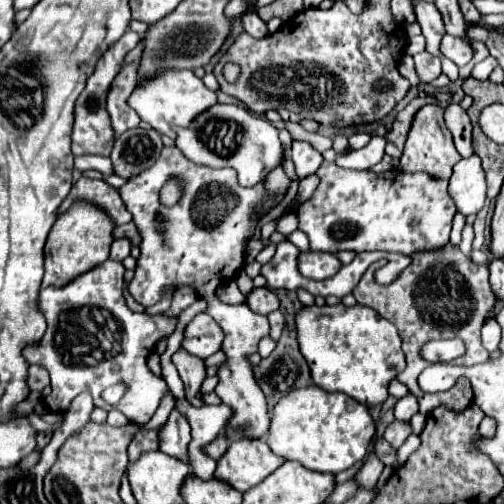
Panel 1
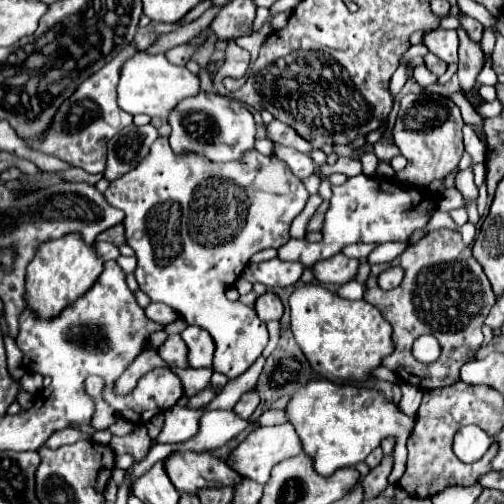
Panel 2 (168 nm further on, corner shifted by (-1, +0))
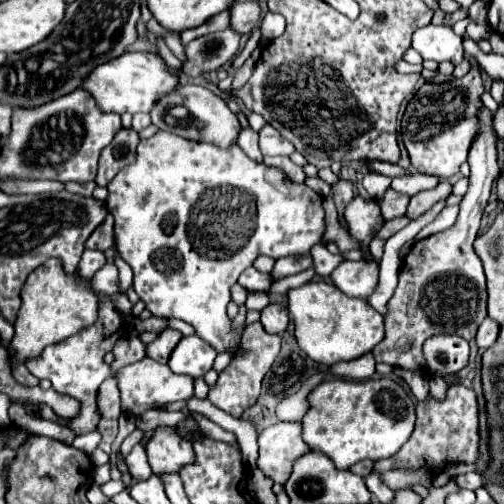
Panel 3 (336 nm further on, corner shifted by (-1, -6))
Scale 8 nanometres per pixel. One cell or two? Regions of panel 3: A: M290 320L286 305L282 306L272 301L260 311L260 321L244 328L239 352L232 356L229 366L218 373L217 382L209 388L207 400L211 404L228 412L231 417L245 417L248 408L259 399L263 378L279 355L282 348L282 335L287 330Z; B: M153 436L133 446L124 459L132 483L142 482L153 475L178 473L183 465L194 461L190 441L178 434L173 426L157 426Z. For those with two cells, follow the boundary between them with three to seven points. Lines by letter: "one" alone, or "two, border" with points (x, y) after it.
A: two, border (260, 320), (260, 324), (266, 331), (281, 335)
B: two, border (144, 442), (146, 459), (154, 474)

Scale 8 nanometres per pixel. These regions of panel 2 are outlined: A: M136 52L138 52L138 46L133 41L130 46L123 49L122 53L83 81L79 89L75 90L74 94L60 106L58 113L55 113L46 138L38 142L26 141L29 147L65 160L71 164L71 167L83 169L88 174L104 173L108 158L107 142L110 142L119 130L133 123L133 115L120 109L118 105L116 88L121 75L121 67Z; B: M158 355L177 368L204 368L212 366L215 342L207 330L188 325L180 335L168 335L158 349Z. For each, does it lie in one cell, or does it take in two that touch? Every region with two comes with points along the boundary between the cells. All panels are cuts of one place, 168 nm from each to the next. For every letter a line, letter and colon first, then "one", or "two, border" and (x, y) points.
A: one
B: two, border (180, 334), (180, 338), (187, 348), (187, 358), (191, 367)

